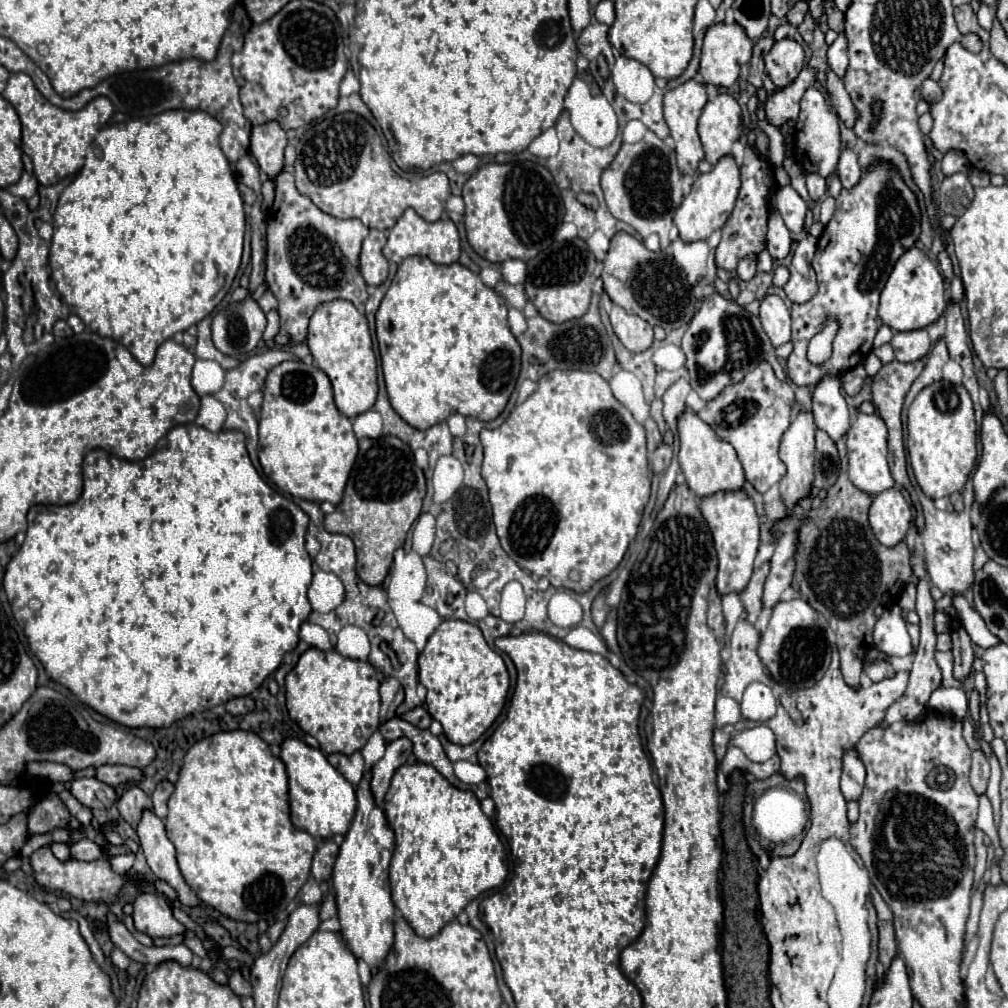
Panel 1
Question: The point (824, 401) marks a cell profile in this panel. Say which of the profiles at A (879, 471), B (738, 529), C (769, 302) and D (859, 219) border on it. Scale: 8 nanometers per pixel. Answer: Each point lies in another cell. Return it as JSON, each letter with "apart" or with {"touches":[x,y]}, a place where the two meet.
{"A":{"touches":[849,427]},"B":"apart","C":"apart","D":{"touches":[826,376]}}

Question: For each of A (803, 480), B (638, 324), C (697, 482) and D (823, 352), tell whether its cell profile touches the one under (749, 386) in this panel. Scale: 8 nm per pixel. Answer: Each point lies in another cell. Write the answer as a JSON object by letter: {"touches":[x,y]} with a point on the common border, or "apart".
{"A":{"touches":[778,450]},"B":"apart","C":{"touches":[724,439]},"D":"apart"}

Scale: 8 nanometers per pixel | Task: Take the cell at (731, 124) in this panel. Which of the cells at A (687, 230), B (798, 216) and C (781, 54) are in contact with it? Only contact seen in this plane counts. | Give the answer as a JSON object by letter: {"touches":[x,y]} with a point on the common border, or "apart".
{"A":{"touches":[721,158]},"B":"apart","C":"apart"}

